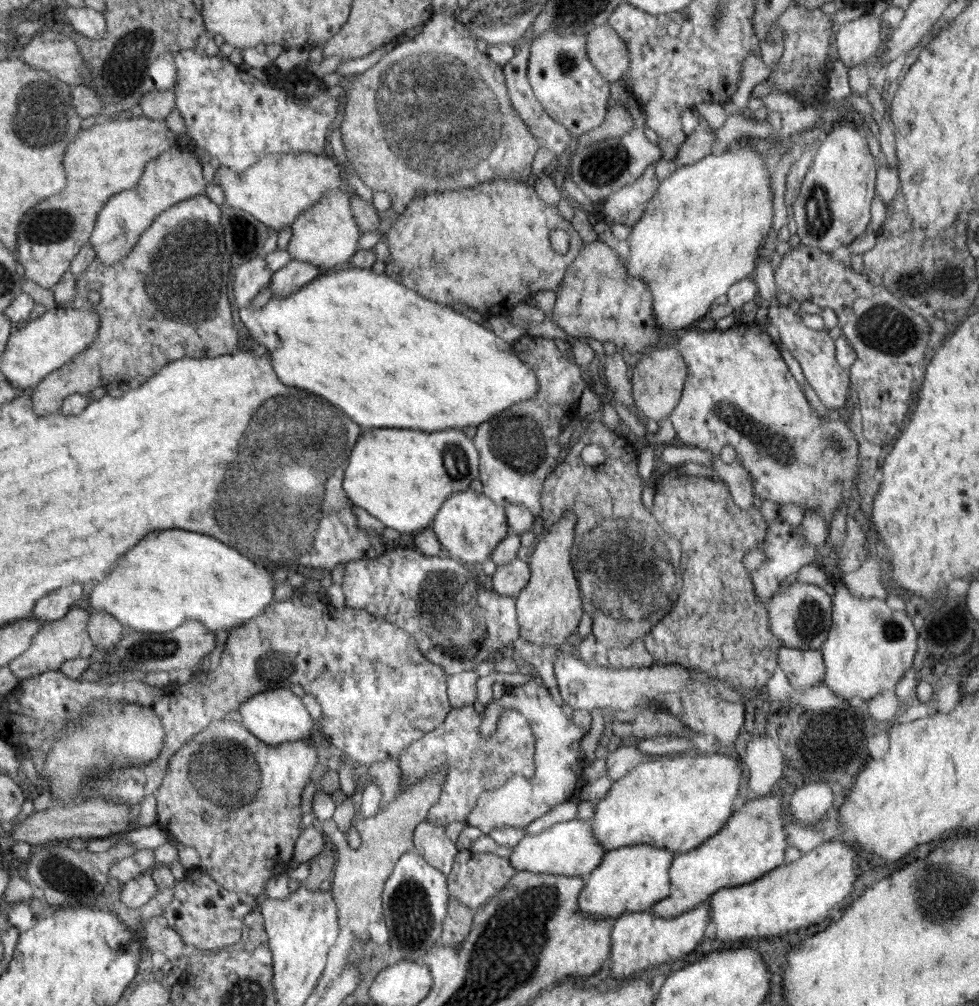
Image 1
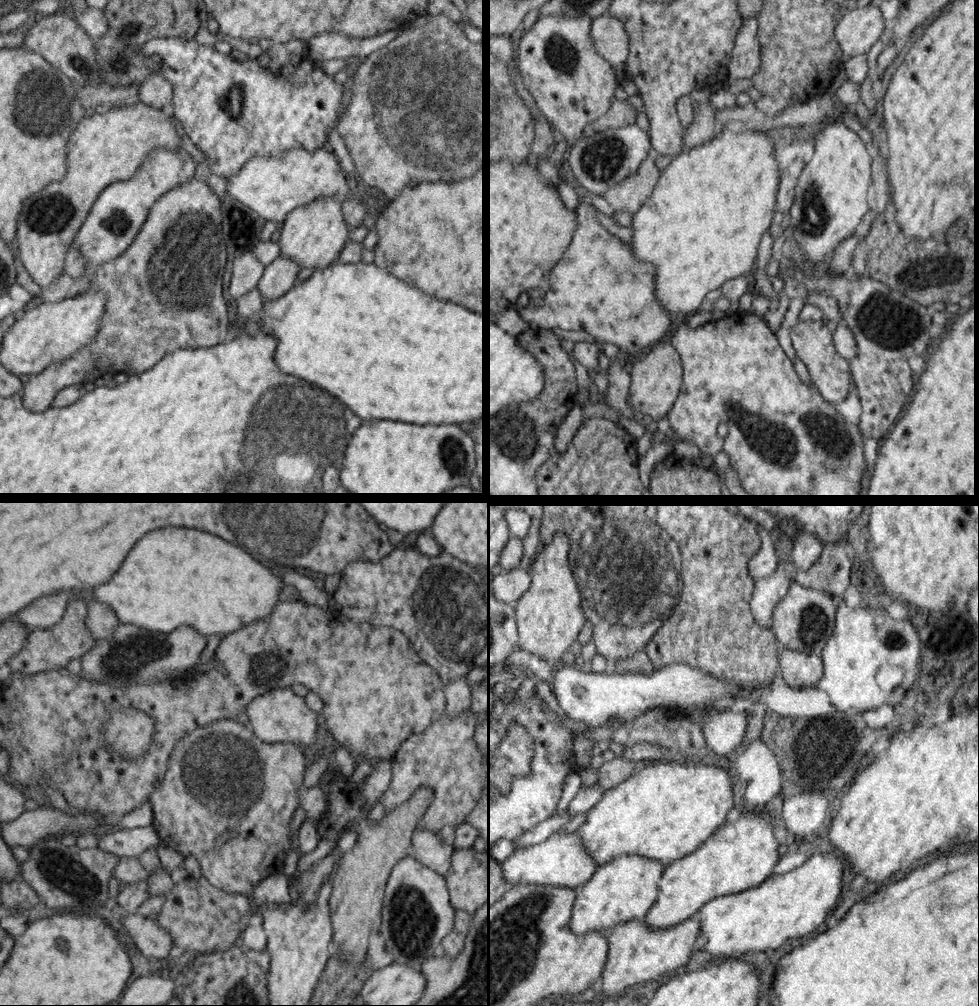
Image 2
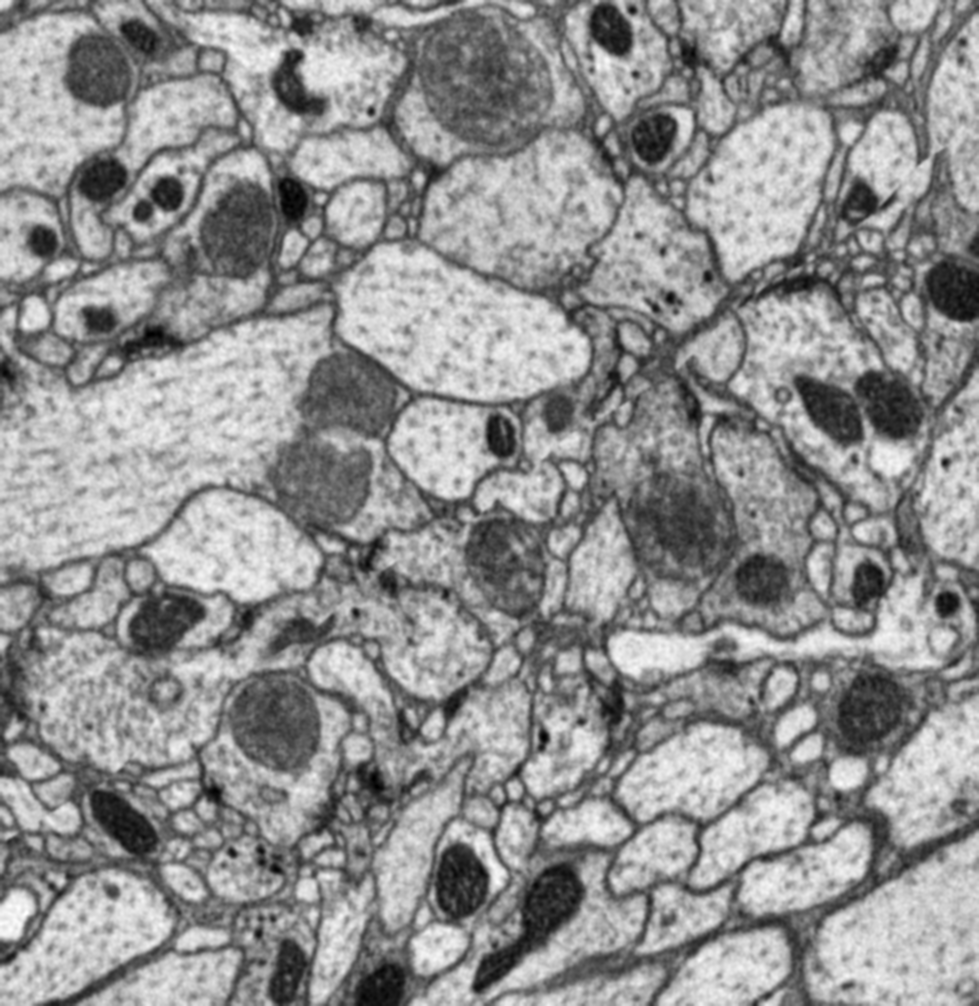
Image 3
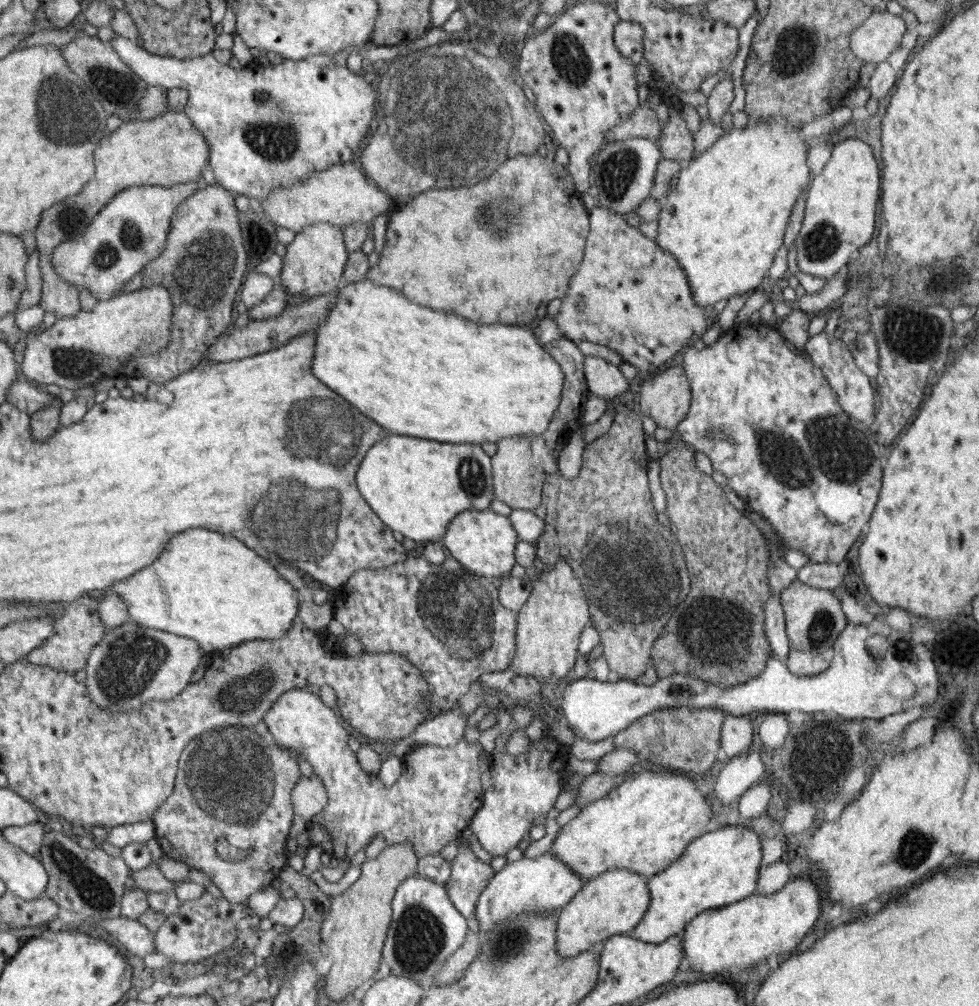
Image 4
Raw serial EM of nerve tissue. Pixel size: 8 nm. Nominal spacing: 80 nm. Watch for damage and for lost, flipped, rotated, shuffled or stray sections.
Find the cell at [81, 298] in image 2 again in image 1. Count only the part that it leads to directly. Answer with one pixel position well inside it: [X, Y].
[37, 348]

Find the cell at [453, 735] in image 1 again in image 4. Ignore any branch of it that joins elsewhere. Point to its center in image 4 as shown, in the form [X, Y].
[441, 790]

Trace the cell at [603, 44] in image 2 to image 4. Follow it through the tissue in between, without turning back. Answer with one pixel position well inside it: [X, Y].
[628, 36]

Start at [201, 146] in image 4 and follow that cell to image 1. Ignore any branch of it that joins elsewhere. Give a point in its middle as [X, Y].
[111, 157]

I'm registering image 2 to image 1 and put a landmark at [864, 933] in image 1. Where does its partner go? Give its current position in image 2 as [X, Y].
[863, 936]

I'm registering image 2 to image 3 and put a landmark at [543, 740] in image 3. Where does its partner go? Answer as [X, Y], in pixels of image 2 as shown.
[495, 791]

